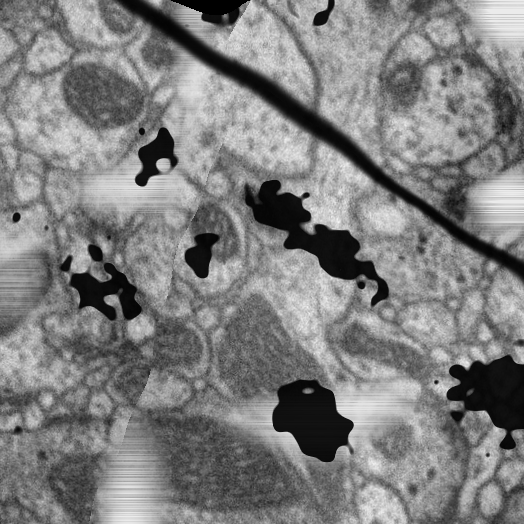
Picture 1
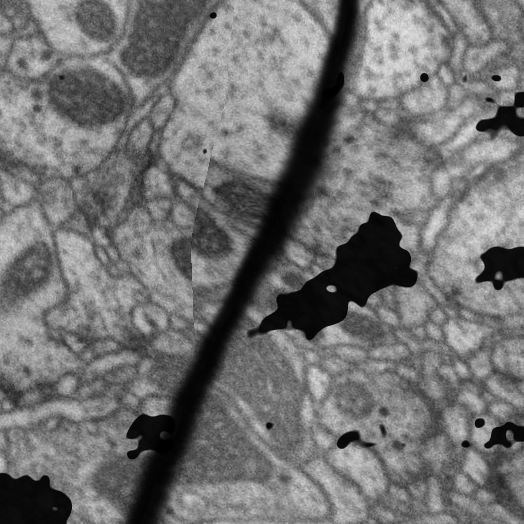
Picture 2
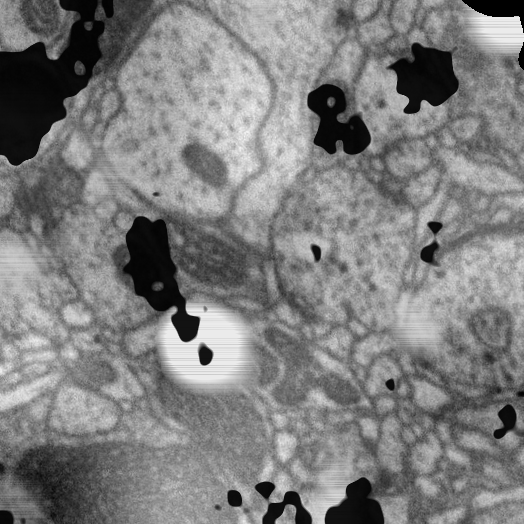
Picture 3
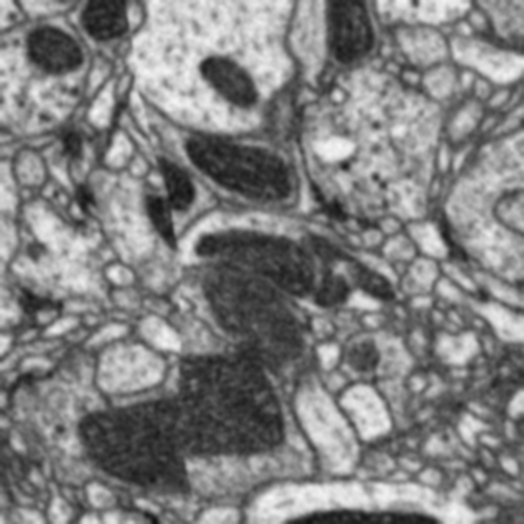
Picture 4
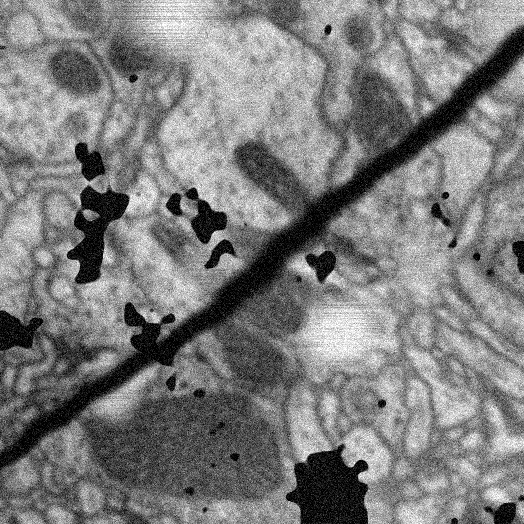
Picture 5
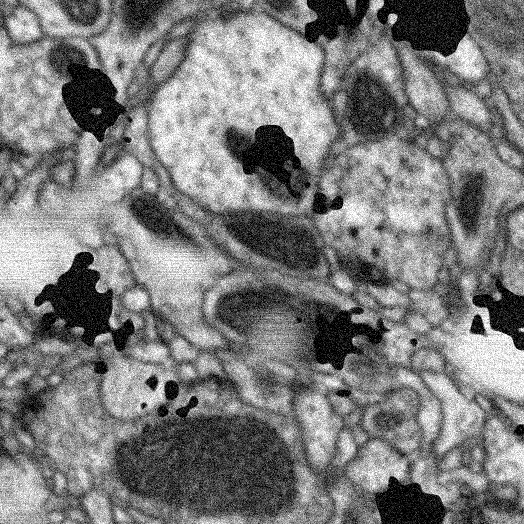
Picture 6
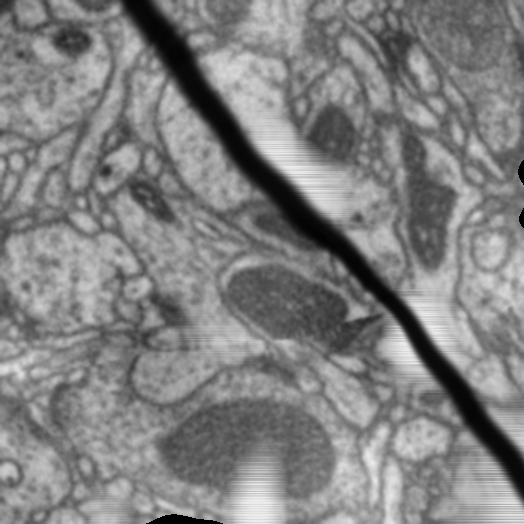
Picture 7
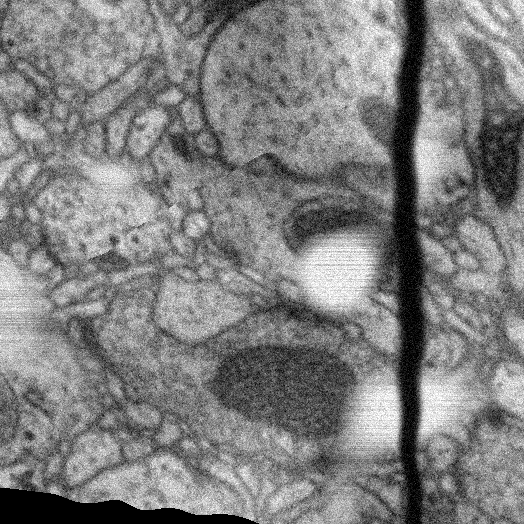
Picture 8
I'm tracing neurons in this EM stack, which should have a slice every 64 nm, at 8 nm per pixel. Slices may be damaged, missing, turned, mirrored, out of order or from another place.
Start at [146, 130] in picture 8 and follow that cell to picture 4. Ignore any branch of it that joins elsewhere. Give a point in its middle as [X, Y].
[117, 156]

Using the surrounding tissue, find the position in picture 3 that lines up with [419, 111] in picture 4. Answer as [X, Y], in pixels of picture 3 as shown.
[393, 216]

